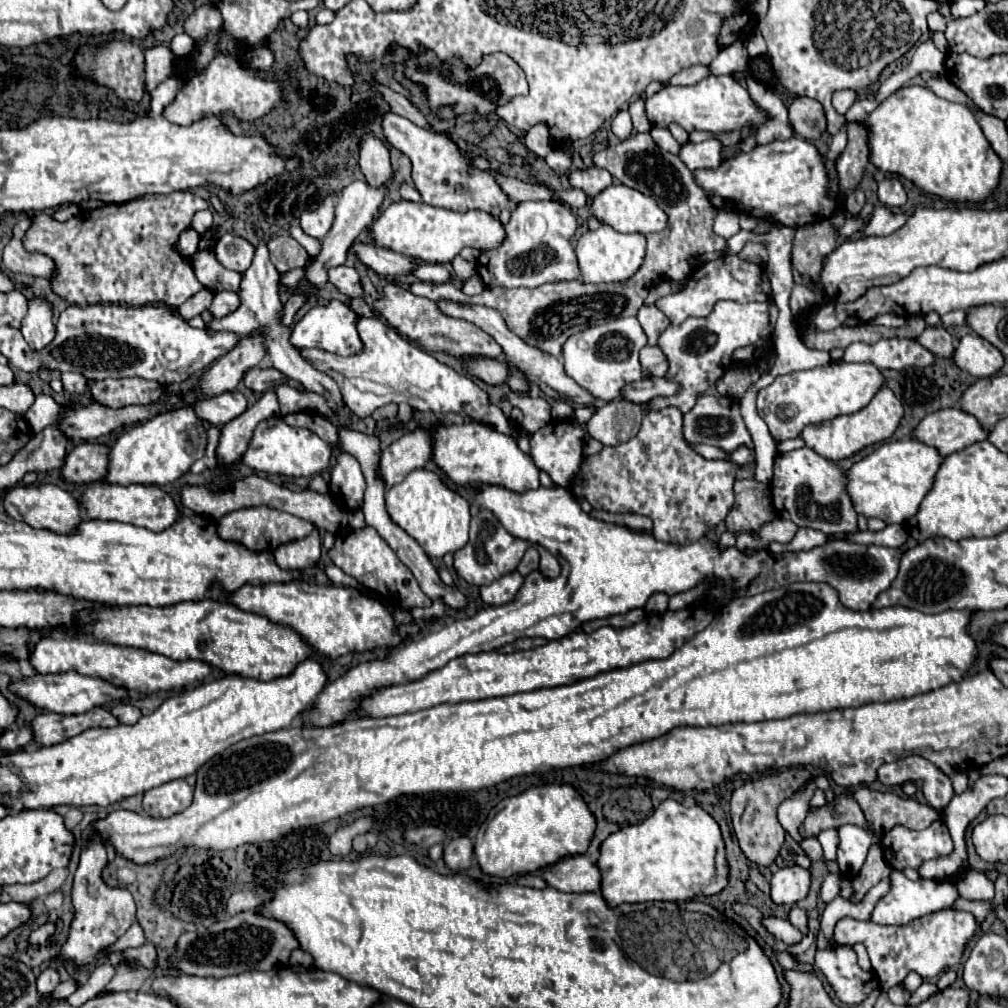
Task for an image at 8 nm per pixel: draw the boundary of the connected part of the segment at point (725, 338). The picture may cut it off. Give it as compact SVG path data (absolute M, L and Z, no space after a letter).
M719 301L711 315L699 319L687 319L679 325L669 325L667 331L659 337L659 347L669 359L667 377L681 383L681 391L673 397L655 397L651 399L651 409L661 411L665 407L677 407L681 413L691 411L699 393L705 393L711 385L717 383L721 371L731 365L733 351L741 347L749 347L759 339L769 337L769 311L777 311L775 303L735 303L735 301Z

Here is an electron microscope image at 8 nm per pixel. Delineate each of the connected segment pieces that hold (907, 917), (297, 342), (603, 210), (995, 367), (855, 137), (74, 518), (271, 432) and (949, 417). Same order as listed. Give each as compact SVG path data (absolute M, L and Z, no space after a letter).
M891 871L889 875L891 887L887 891L887 895L883 895L873 913L871 913L871 921L879 923L879 925L903 925L903 923L911 923L913 919L919 919L923 915L941 911L943 907L951 907L955 903L955 899L959 899L959 891L953 883L949 881L935 881L935 879L919 879L919 881L909 881L901 871Z
M333 299L327 305L315 305L313 309L309 309L305 317L299 323L295 323L295 327L291 329L289 341L299 351L307 347L317 347L317 349L337 353L337 355L353 355L361 349L361 339L357 335L355 323L357 323L357 315L345 303Z
M615 183L607 189L603 189L599 195L595 195L589 203L589 215L597 217L601 223L613 227L619 233L653 233L653 231L661 231L667 227L667 215L663 213L663 209L657 205L655 199L625 187L621 183Z
M975 333L961 337L959 347L953 353L953 361L973 377L991 377L1003 367L1001 351Z
M849 123L847 125L849 143L841 157L837 159L837 173L841 179L841 195L849 195L857 183L861 181L861 175L865 171L865 165L869 161L869 147L867 147L867 129L861 123Z
M17 485L7 491L5 509L7 515L11 515L15 521L25 521L35 529L49 529L59 535L69 535L71 531L75 531L75 527L79 527L79 523L83 523L83 507L79 505L79 499L75 499L71 493L63 491L57 485Z
M271 417L257 425L255 437L249 445L247 455L243 457L243 463L263 473L277 473L287 477L313 477L331 469L331 457L333 447L327 441L319 439L315 433L307 431L305 427L291 427L285 423L283 417Z
M953 407L927 415L913 435L947 457L955 451L963 451L963 447L971 447L971 443L985 441L989 429L985 429L975 415L967 415L963 409Z

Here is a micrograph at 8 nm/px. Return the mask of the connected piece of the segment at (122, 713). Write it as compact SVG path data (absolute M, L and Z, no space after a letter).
M119 703L111 709L111 713L119 719L119 723L127 723L127 725L133 725L141 719L141 711L131 703Z

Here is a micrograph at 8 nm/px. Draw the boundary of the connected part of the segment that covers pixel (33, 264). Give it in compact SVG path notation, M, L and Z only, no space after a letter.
M31 217L17 221L17 235L11 237L3 251L3 265L13 273L53 279L57 273L57 263L49 255L31 253L23 247L23 235L27 233L27 227L31 227L31 223L33 223Z

